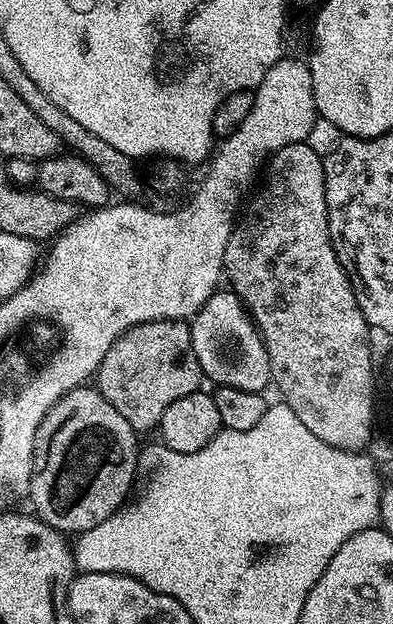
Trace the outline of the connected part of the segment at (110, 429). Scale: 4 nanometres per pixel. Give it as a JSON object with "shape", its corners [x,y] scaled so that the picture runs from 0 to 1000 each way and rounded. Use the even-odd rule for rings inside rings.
{"shape":[[[206,619],[170,628],[117,663],[117,670],[107,670],[107,676],[92,691],[81,764],[71,774],[66,790],[69,800],[81,800],[79,819],[99,827],[107,837],[117,837],[130,846],[145,846],[150,853],[165,856],[201,856],[219,849],[239,849],[239,843],[270,837],[270,830],[280,830],[293,821],[318,813],[321,803],[328,800],[328,796],[323,798],[326,787],[333,785],[336,774],[346,769],[346,737],[351,744],[346,705],[351,705],[351,694],[331,683],[331,676],[321,676],[321,670],[310,670],[310,663],[300,663],[300,657],[290,657],[290,651],[280,651],[280,644],[270,644],[270,638],[254,630],[252,622],[242,619]]]}

